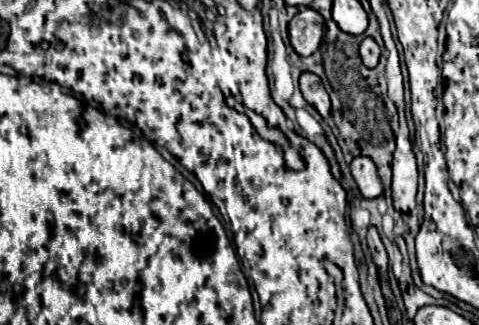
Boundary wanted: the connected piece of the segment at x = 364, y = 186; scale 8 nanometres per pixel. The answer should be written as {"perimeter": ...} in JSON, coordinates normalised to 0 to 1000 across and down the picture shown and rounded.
{"perimeter":[[[743,483],[731,502],[731,520],[735,520],[735,545],[739,545],[756,606],[781,612],[781,606],[797,600],[797,563],[793,563],[793,545],[785,532],[785,508],[777,502],[777,489]]]}

